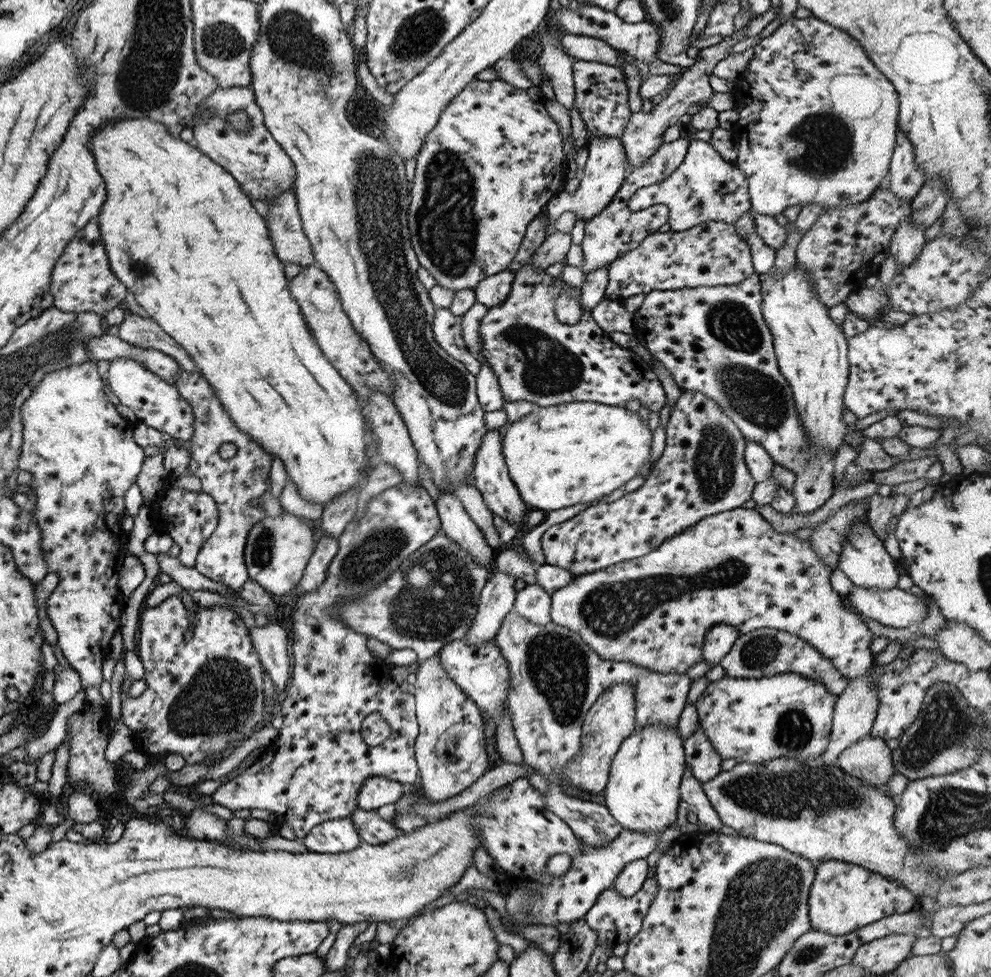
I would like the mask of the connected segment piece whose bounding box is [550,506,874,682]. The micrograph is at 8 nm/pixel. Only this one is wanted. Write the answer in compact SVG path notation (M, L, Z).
M752 506L744 508L728 510L727 512L718 512L711 516L706 516L692 524L685 531L679 532L671 539L665 540L659 544L658 548L651 550L644 556L639 556L632 560L613 564L611 567L603 568L603 570L591 572L585 575L577 576L561 588L555 589L550 593L550 621L558 624L567 630L572 630L580 636L585 644L597 656L603 660L625 660L631 664L636 664L641 668L646 668L651 672L663 672L663 674L686 675L688 670L697 662L702 661L702 644L705 633L718 624L728 624L737 629L739 635L745 634L756 628L776 628L777 630L797 635L805 643L816 648L825 659L832 662L832 666L839 672L839 676L843 676L847 682L855 680L857 676L863 676L865 671L872 666L872 657L870 644L874 638L869 631L867 625L861 622L861 618L853 612L849 612L842 604L842 597L837 595L829 585L832 570L827 568L825 563L821 562L815 552L811 550L809 540L799 540L792 533L777 533L773 531L769 521L765 521L759 512Z

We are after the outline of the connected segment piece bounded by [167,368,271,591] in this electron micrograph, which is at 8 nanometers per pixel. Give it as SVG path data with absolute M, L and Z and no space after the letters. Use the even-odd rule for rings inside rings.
M178 370L174 378L167 380L189 404L194 421L192 424L189 464L187 474L196 476L201 482L201 491L214 500L217 509L217 522L214 532L201 544L195 558L195 570L213 583L224 584L233 591L239 590L247 582L248 576L244 564L244 548L248 530L265 516L254 504L269 489L267 473L270 456L254 443L244 432L232 423L227 411L224 411L219 399L214 395L208 382L199 374ZM221 444L233 444L235 453L231 458L219 457L217 450Z

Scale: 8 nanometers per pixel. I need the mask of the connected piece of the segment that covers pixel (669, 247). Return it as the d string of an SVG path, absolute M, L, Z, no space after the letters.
M707 221L679 232L655 231L647 235L637 248L612 260L607 267L604 298L623 302L634 294L655 289L739 284L753 273L749 245L736 233L734 225Z

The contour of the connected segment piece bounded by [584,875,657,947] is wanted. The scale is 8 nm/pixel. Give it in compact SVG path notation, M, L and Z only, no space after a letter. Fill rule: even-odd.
M649 876L641 885L641 888L630 897L624 897L615 890L611 885L605 889L593 903L593 906L584 914L585 922L591 930L597 935L596 945L607 944L612 947L621 942L628 943L640 929L641 921L645 916L647 907L651 904L653 897L656 895L656 880L655 877Z

